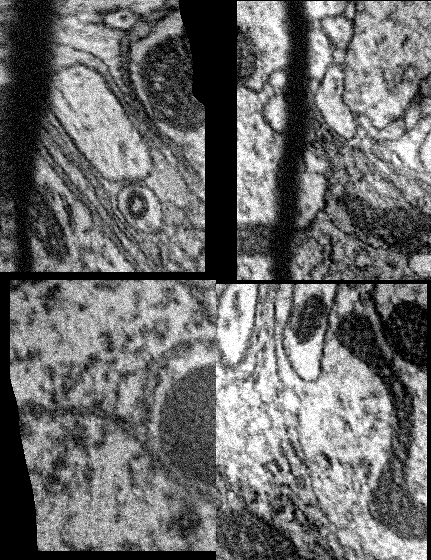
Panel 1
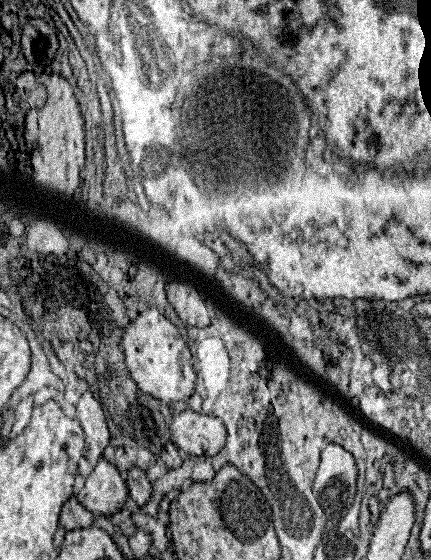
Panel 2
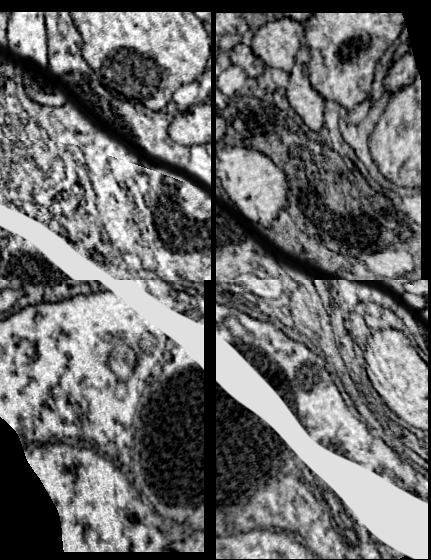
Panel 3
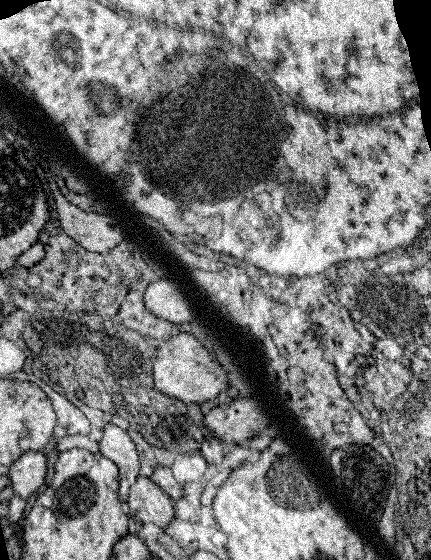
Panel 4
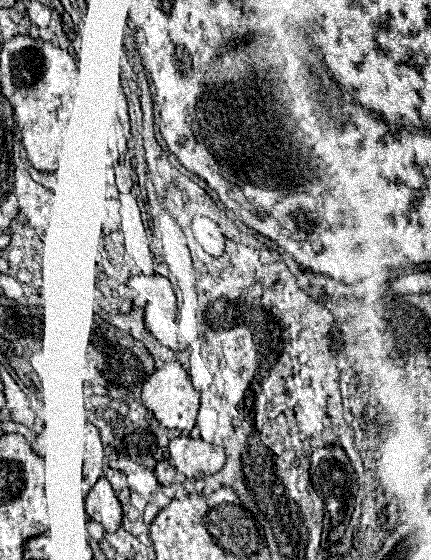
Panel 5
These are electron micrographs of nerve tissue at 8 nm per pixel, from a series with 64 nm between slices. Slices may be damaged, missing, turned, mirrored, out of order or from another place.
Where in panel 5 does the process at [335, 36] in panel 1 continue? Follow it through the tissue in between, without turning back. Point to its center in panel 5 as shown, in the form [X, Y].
[42, 548]

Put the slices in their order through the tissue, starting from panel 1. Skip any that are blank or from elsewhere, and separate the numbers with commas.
1, 2, 3, 4, 5

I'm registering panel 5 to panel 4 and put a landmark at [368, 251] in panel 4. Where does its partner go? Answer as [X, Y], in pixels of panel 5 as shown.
[398, 264]

